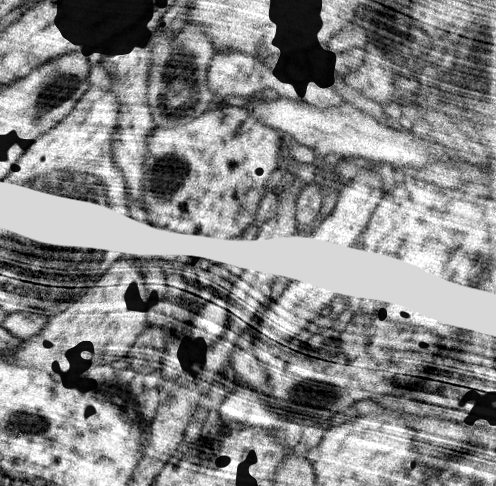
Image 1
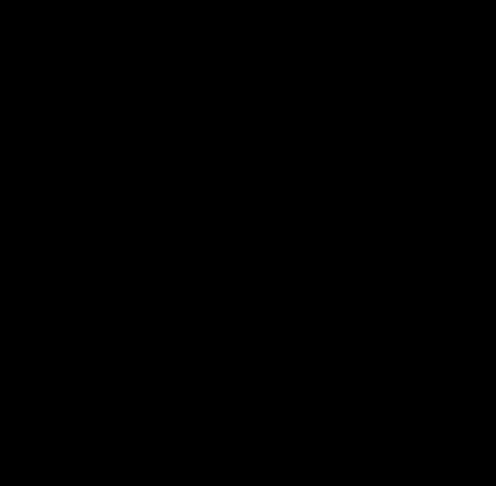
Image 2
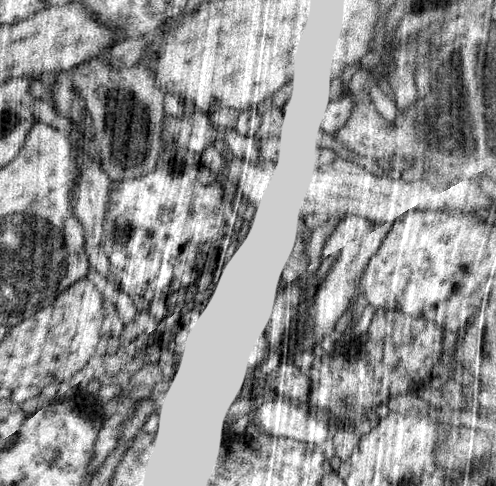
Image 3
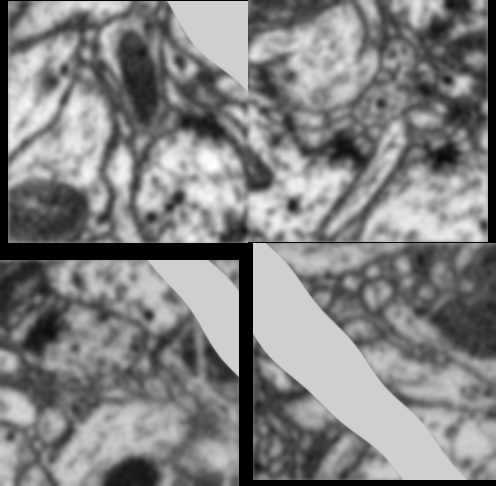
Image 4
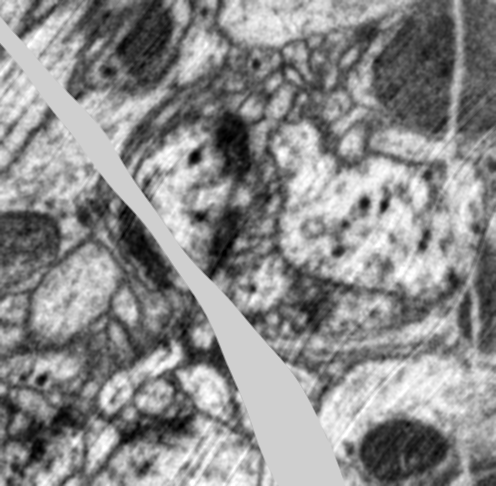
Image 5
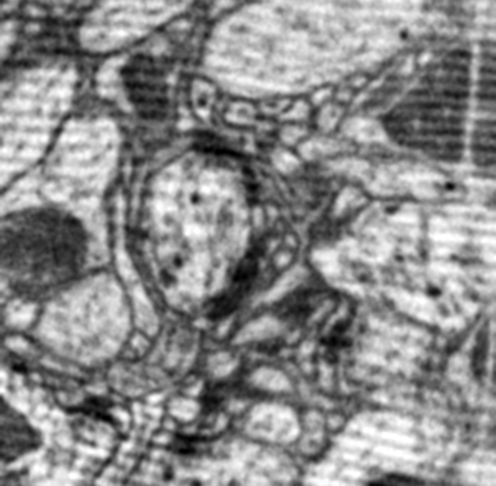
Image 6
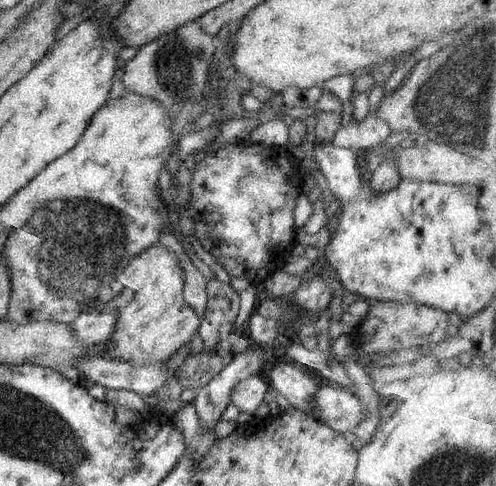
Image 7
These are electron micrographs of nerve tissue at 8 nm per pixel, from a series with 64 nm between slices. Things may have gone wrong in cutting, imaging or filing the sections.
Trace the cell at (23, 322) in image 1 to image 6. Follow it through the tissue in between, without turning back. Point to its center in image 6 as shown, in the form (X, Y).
(19, 314)

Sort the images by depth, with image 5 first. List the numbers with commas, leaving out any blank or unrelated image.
5, 7, 6, 4, 3, 1

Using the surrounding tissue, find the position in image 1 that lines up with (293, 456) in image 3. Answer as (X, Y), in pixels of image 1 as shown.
(263, 442)

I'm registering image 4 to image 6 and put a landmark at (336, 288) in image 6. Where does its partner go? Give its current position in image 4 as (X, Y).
(51, 288)

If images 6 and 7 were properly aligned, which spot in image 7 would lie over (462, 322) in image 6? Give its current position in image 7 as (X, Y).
(477, 304)

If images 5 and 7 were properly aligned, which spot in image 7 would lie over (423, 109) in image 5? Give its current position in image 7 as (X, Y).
(461, 131)

